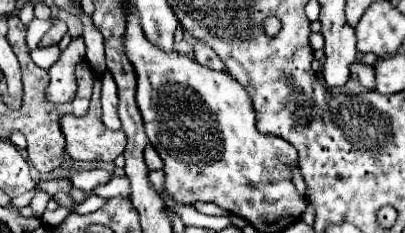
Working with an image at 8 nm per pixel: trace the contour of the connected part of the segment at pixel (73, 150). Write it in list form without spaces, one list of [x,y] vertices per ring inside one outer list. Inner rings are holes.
[[[95,79],[91,107],[89,107],[87,115],[83,115],[83,117],[63,115],[63,119],[61,119],[61,129],[63,129],[65,139],[67,139],[67,147],[65,147],[67,155],[75,161],[115,161],[115,157],[119,157],[125,151],[125,145],[127,145],[125,133],[123,131],[111,131],[101,121],[99,95],[101,95],[101,81]]]

